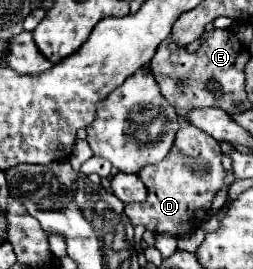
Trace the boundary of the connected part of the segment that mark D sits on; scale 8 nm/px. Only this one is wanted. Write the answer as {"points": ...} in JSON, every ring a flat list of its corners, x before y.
{"points":[[184,124,176,132,176,142,168,152,168,158,140,170,138,176,148,188,148,198,144,202,126,204,124,214,134,226,142,224,154,234,188,234,198,226,198,210,210,210,216,192,224,186,226,172,220,158,220,144,210,134]]}

